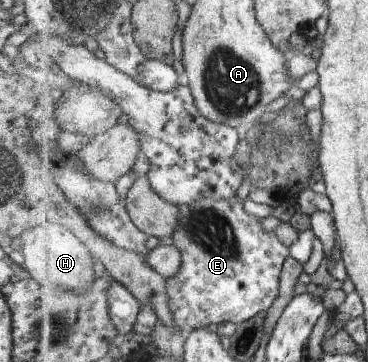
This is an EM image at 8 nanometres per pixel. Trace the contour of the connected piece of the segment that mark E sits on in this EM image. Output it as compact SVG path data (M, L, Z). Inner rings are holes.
M236 196L231 200L205 197L178 206L178 227L171 237L173 244L181 251L182 265L175 276L166 279L166 283L176 324L185 335L196 328L221 322L244 323L260 312L269 310L279 294L279 278L283 264L290 256L289 247L277 238L275 231L263 230L261 219L250 215L244 202Z

